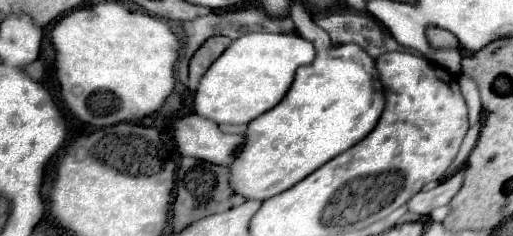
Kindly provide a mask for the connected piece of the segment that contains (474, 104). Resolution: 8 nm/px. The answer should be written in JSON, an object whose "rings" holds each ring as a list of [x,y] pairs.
{"rings":[[[459,76],[459,88],[461,88],[461,94],[465,96],[465,102],[467,102],[467,108],[469,108],[469,122],[475,124],[481,116],[479,88],[477,88],[475,80],[469,78],[469,76]]]}

